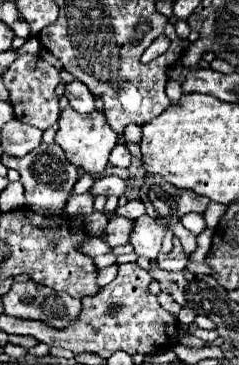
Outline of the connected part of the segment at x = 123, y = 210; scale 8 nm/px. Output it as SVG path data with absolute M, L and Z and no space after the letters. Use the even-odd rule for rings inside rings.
M132 199L132 201L128 201L126 205L122 205L122 207L116 207L116 211L114 211L114 215L120 215L120 217L126 217L126 219L138 219L140 215L144 215L144 203L140 201L140 199Z

